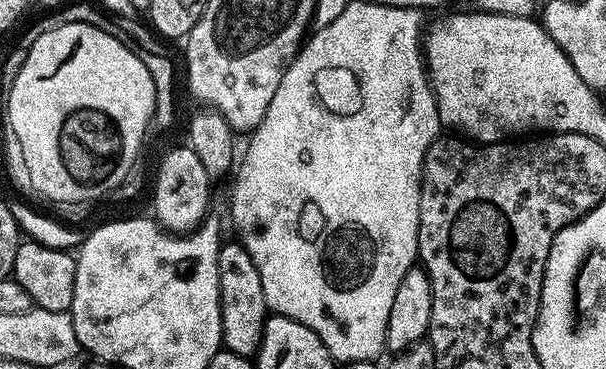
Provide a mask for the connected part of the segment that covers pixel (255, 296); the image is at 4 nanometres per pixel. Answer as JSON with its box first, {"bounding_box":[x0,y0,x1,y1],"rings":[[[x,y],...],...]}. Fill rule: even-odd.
{"bounding_box":[218,242,268,353],"rings":[[[223,242],[218,248],[218,276],[220,277],[220,297],[222,298],[222,342],[231,351],[239,353],[257,352],[262,339],[262,329],[268,318],[268,300],[264,297],[262,275],[256,273],[254,259],[248,257],[248,249],[241,242]]]}

